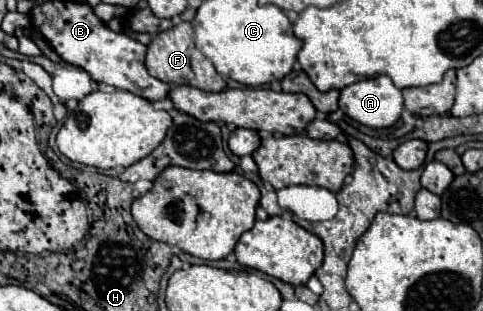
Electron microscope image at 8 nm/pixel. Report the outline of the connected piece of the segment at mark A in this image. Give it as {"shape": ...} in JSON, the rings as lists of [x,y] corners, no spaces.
{"shape":[[[375,76],[343,88],[339,108],[363,126],[389,128],[403,112],[403,96],[389,76]]]}

